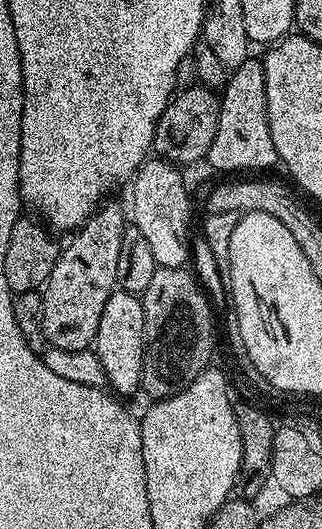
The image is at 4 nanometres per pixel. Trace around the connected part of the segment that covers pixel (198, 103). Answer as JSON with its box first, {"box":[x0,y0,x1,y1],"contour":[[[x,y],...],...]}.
{"box":[153,85,220,165],"contour":[[[196,85],[182,88],[168,103],[165,113],[157,121],[155,130],[155,142],[153,151],[158,158],[165,159],[169,163],[184,165],[183,163],[203,163],[206,160],[209,149],[213,145],[213,137],[217,137],[217,121],[219,120],[220,96],[210,87]]]}

